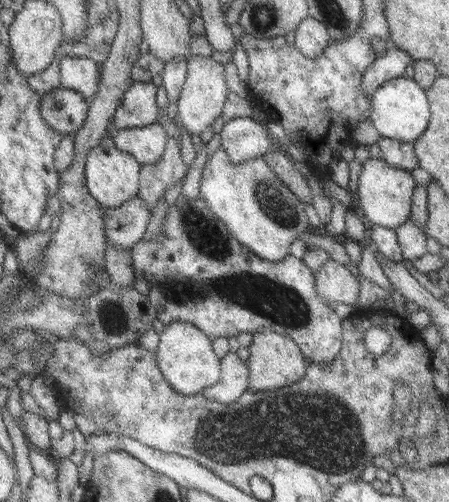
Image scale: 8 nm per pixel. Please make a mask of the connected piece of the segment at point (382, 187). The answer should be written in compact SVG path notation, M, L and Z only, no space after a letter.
M368 158L360 166L355 200L363 218L373 225L393 230L407 222L410 214L411 194L416 186L410 172L392 167L381 159Z

